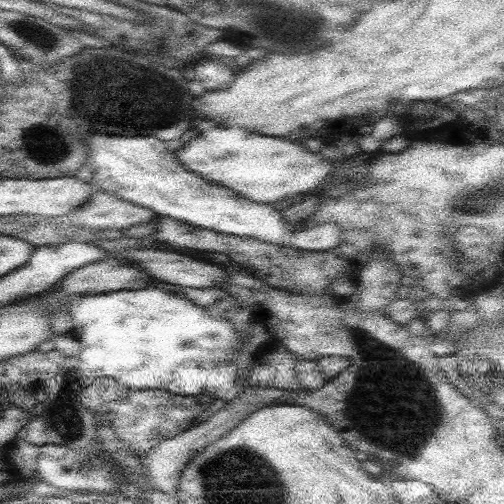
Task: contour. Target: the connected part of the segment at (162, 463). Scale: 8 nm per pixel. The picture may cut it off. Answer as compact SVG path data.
M234 398L212 416L207 417L205 421L192 425L187 430L173 435L173 438L163 440L159 445L153 447L153 449L149 450L149 453L145 455L145 459L142 460L143 464L147 467L152 488L165 492L165 494L175 493L181 471L189 464L191 458L203 450L203 448L207 447L207 445L215 442L215 440L219 440L219 438L223 438L238 424L237 398Z

